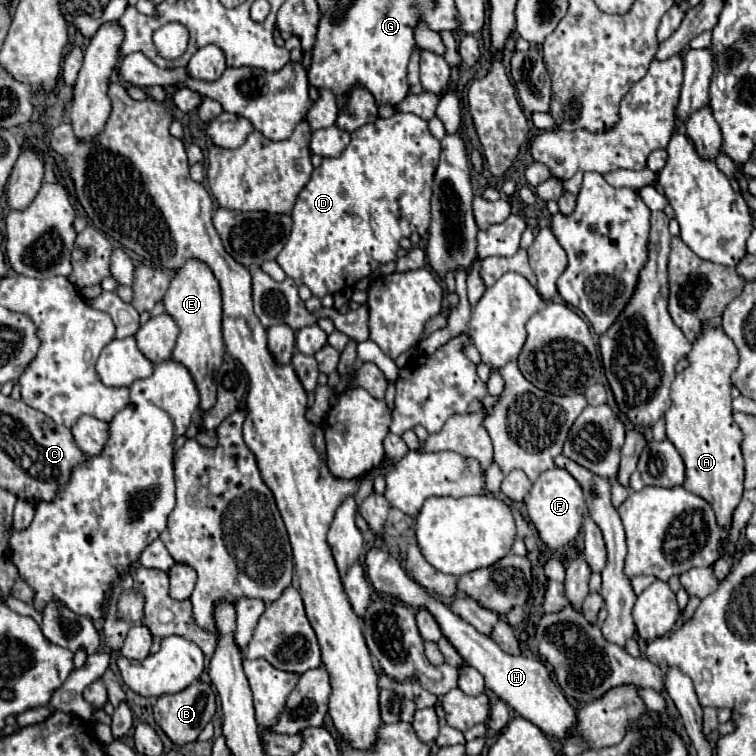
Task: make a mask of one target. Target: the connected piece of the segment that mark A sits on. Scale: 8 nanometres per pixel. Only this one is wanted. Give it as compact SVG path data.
M703 322L701 334L687 354L689 366L677 374L671 384L671 408L665 414L667 440L677 448L685 462L683 488L711 502L717 522L727 530L731 514L743 496L743 456L741 428L733 420L731 406L731 374L737 368L739 356L733 340L721 330Z

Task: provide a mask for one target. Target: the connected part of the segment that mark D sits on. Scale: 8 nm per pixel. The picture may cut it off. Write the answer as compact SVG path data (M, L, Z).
M395 112L387 120L379 118L355 130L343 154L339 158L325 158L323 164L313 170L309 184L301 190L293 208L293 230L277 256L277 264L297 286L305 284L313 296L323 298L325 294L341 292L343 284L353 286L379 266L395 260L401 238L409 238L413 232L427 234L429 230L429 200L439 154L439 140L431 136L427 122L415 114Z

